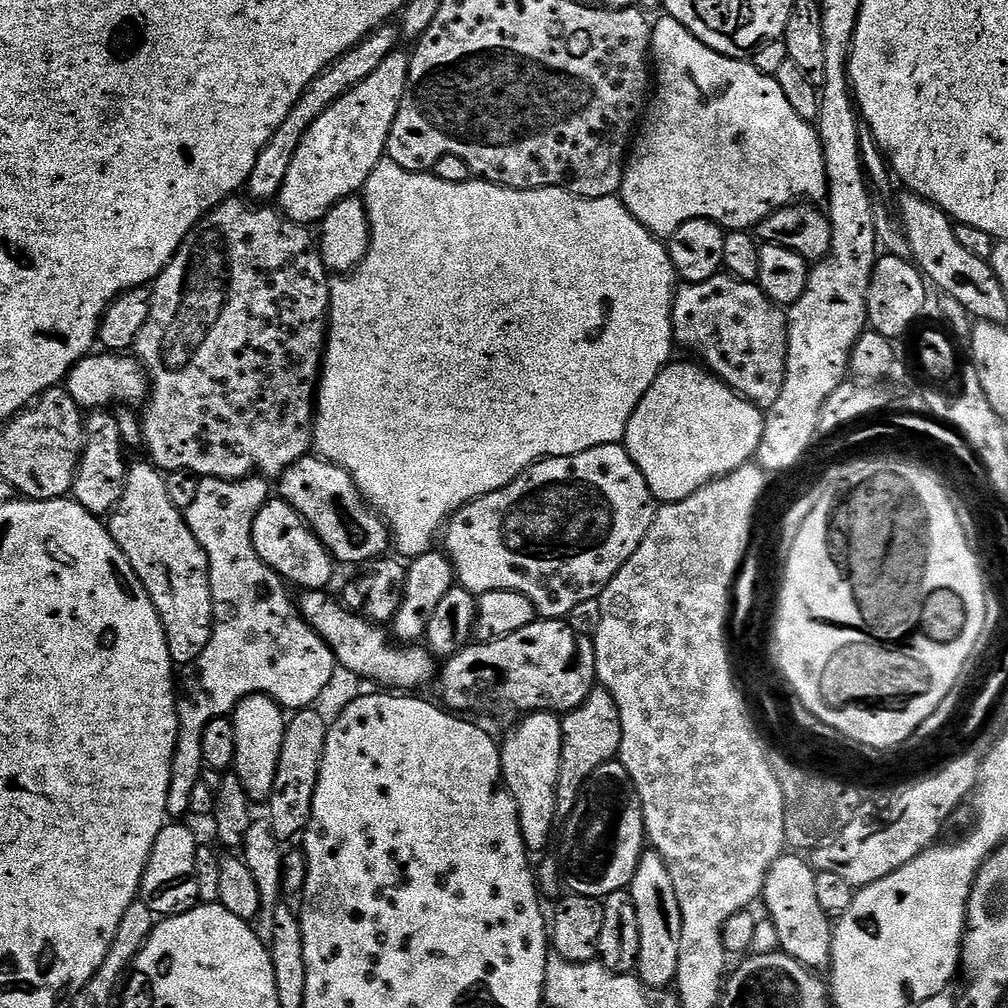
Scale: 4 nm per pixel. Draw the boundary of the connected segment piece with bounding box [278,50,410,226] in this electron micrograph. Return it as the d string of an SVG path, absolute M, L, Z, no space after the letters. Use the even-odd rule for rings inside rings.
M397 50L392 52L358 86L354 86L342 98L338 98L306 130L306 138L298 146L298 154L294 154L294 162L290 162L290 171L286 174L286 182L282 182L282 190L278 197L278 208L288 219L295 224L305 226L319 225L324 215L338 202L355 197L363 193L364 183L374 174L380 161L385 159L390 130L394 126L394 118L398 114L398 106L402 102L404 92L408 88L408 62L410 56L407 51Z

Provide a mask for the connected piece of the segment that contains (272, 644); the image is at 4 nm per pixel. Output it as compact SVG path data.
M259 474L244 480L201 479L198 498L194 498L194 503L186 513L190 530L208 559L212 591L212 637L210 642L206 642L206 650L202 650L195 665L185 671L188 673L184 676L184 684L182 680L178 688L176 713L180 715L180 725L168 791L168 815L172 818L189 815L190 793L202 776L202 734L210 722L231 717L239 704L250 696L269 696L285 710L311 709L315 705L312 703L327 690L332 675L338 672L336 655L301 618L293 597L292 600L288 597L289 589L285 581L274 569L268 568L254 550L254 518L258 518L258 510L262 510L262 506L270 499L268 484L269 481Z

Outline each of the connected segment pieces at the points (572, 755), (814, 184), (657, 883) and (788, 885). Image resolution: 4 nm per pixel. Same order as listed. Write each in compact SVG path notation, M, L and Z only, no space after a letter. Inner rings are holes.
M595 687L592 693L573 712L561 719L562 754L560 755L560 777L556 788L557 801L575 801L580 795L584 781L598 766L615 761L622 746L622 718L618 714L618 702L605 688Z
M667 14L661 17L660 21L652 24L650 60L654 65L654 91L651 93L646 115L631 141L624 165L624 177L618 193L619 199L624 201L626 210L630 210L632 217L653 236L667 238L674 234L674 230L678 230L678 226L691 220L712 220L725 230L752 230L771 212L777 212L779 208L787 208L789 204L797 202L823 201L828 194L828 175L824 165L820 135L809 121L798 118L798 114L794 114L794 106L790 106L786 94L782 94L775 76L762 74L748 60L735 60L710 50L698 37L690 34L690 30L682 26L682 22Z
M646 850L640 856L638 870L634 870L632 908L636 911L636 969L635 975L649 990L664 988L673 983L678 974L678 954L682 938L682 910L678 910L678 894L670 882L663 858L655 850Z
M786 852L776 859L764 883L772 884L776 892L763 892L762 904L768 919L776 928L779 949L809 971L823 972L822 970L827 971L831 967L833 925L818 906L814 889L815 873L815 869L805 857L802 859ZM778 900L784 900L784 914L774 914Z

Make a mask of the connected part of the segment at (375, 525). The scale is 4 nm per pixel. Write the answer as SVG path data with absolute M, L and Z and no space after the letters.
M309 454L298 462L294 462L294 466L287 468L279 476L278 484L280 484L279 499L286 501L304 519L312 533L328 549L337 565L356 564L355 566L363 566L369 560L379 560L387 553L384 552L390 548L390 533L387 523L376 509L368 507L363 494L358 490L356 483L352 481L352 475L346 470L342 470L336 464L332 464L319 455Z

